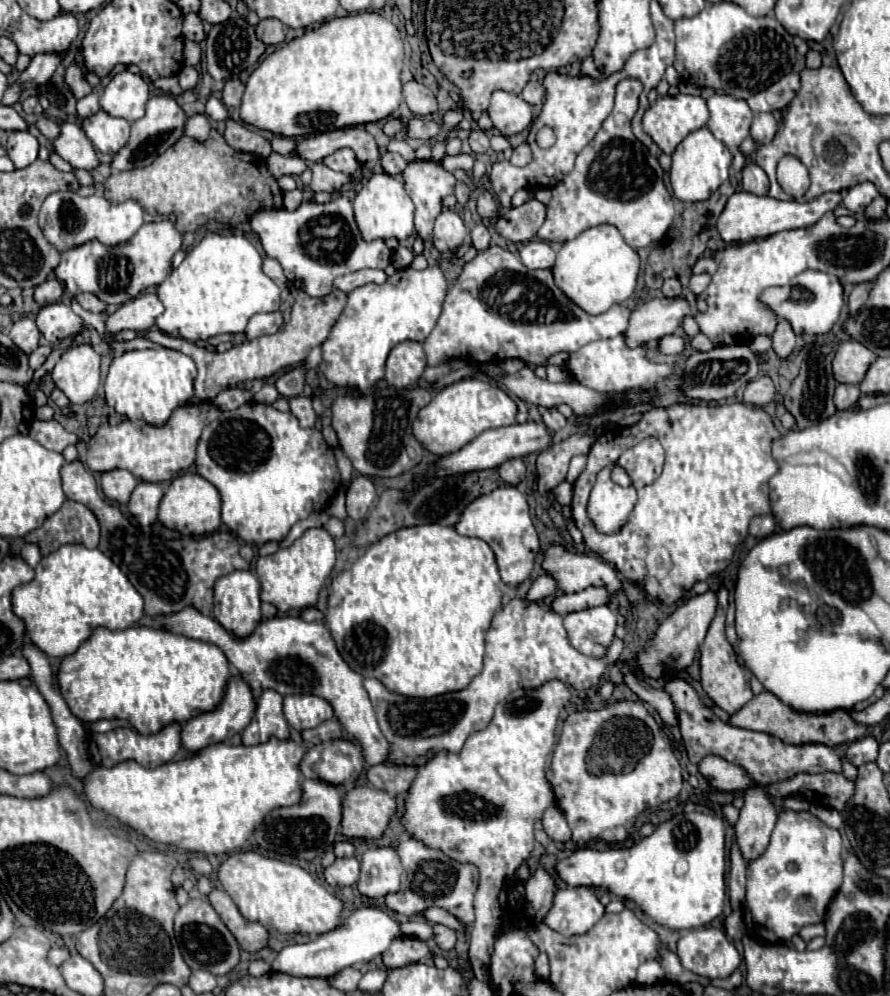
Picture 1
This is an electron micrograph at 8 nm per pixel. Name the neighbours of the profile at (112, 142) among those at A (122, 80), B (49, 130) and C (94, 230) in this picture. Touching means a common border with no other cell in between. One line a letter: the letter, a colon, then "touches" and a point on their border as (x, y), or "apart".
A: touches (115, 115)
B: apart
C: apart

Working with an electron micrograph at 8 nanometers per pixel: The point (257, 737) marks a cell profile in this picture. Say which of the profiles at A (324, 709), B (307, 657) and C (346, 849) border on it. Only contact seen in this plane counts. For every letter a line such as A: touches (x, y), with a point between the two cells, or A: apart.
A: touches (284, 714)
B: touches (271, 689)
C: apart

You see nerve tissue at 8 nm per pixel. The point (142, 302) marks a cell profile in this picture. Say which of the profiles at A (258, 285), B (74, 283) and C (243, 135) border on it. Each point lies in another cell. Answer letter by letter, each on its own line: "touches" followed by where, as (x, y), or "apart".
A: touches (162, 305)
B: touches (137, 295)
C: apart

